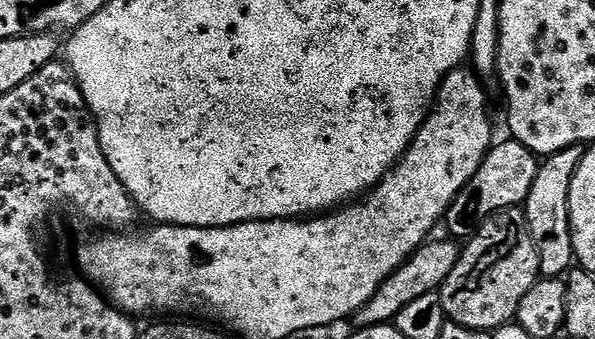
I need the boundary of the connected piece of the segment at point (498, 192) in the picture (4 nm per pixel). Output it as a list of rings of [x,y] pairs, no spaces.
[[[510,137],[507,140],[507,143],[495,142],[491,146],[486,160],[480,165],[472,181],[464,185],[456,201],[452,201],[452,205],[446,211],[444,227],[451,231],[447,232],[455,240],[469,240],[478,224],[497,211],[503,211],[509,207],[522,207],[525,204],[528,193],[532,189],[532,181],[536,181],[540,159],[517,139]]]

